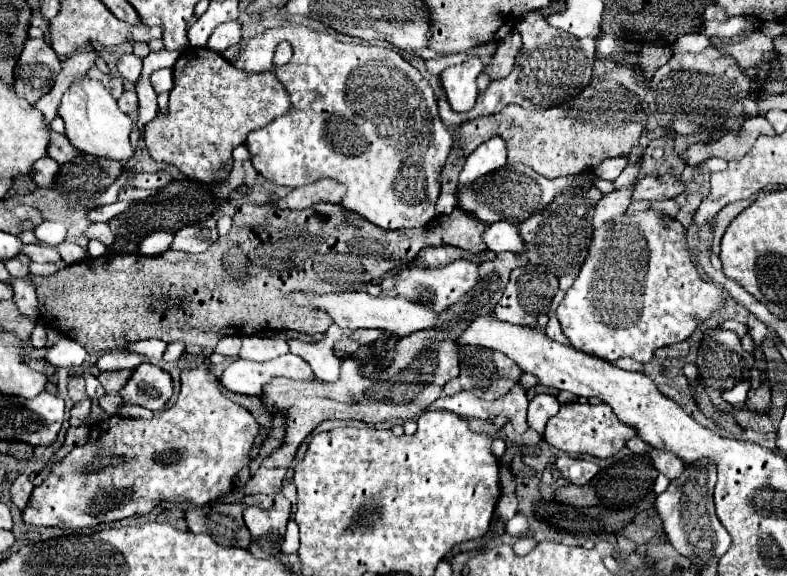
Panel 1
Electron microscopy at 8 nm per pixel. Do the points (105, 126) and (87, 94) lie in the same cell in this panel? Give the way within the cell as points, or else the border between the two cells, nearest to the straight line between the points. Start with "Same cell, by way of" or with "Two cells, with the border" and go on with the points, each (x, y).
Same cell, by way of (93, 109)

